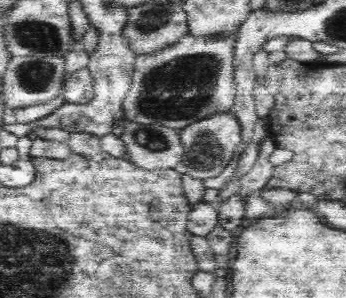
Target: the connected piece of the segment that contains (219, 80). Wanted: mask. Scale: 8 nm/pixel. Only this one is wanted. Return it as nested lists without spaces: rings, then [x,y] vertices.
[[[185,35],[177,43],[151,54],[135,56],[127,97],[121,103],[124,119],[143,125],[158,123],[181,129],[215,111],[230,109],[236,97],[234,39],[196,39]]]

